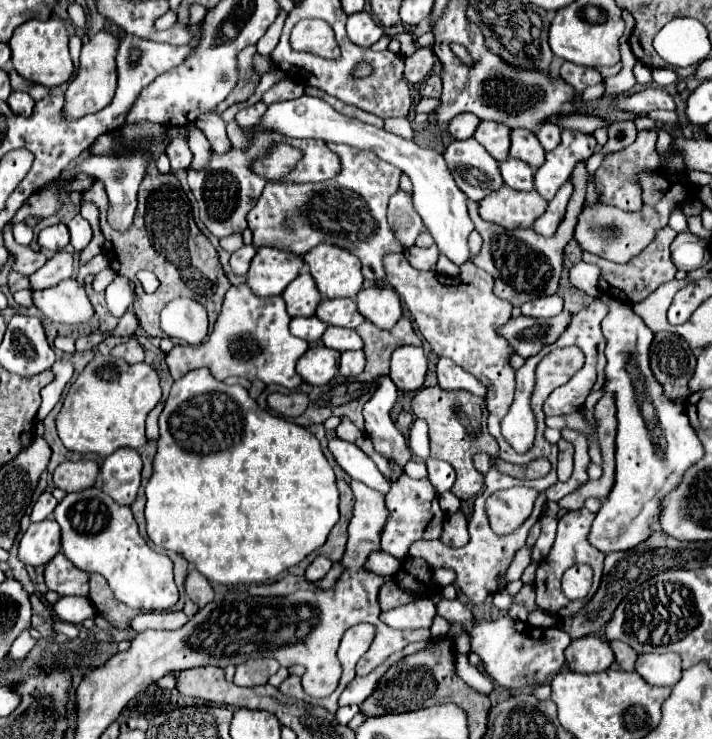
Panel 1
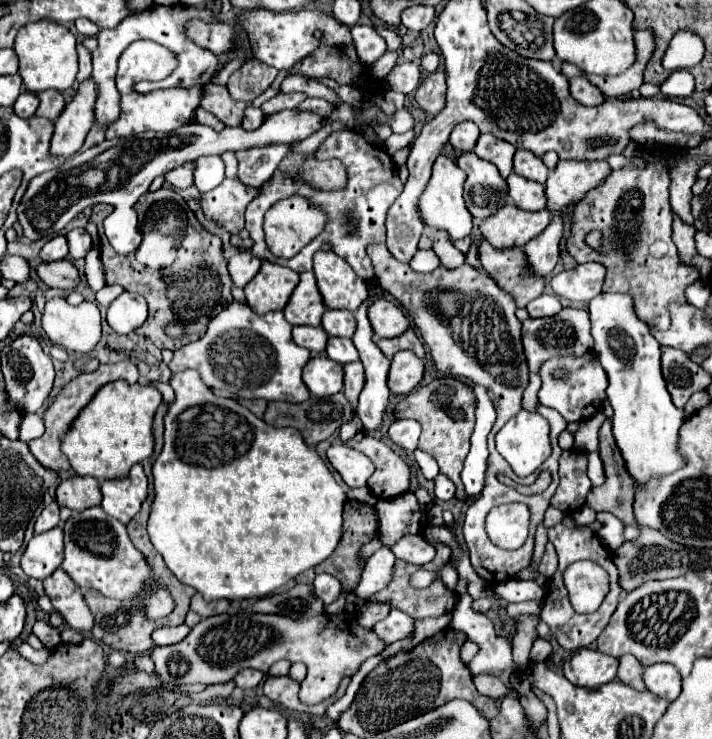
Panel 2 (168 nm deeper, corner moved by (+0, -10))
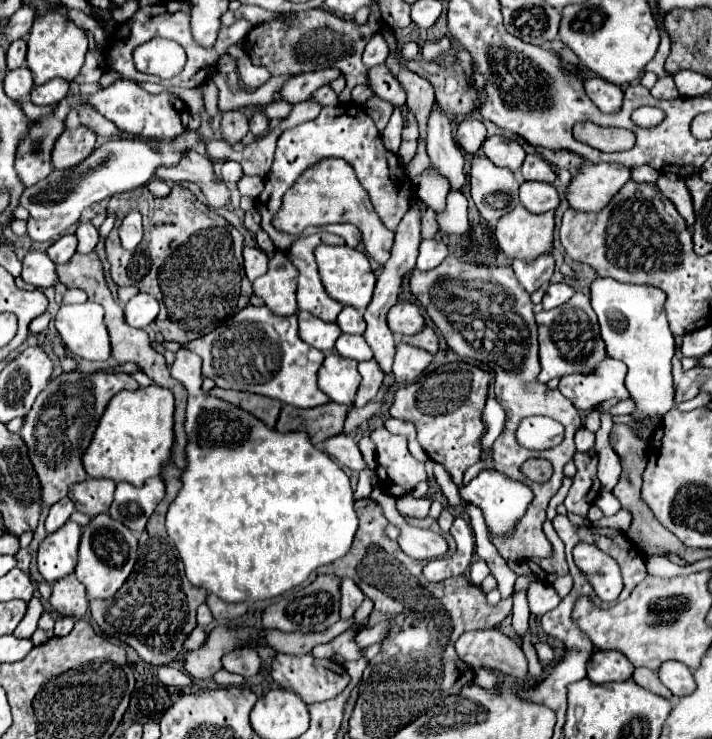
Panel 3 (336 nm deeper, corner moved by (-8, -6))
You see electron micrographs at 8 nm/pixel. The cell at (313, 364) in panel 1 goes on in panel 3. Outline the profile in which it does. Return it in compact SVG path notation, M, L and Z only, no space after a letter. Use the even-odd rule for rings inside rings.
M332 352L326 356L320 372L318 372L318 386L332 402L352 406L356 398L356 390L360 386L360 372L358 362L350 358L342 358L340 354Z

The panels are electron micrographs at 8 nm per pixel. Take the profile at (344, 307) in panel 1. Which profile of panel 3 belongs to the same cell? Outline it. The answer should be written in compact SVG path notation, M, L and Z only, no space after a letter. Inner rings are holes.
M344 306L344 310L338 314L336 322L342 328L342 332L346 332L346 334L364 334L364 330L366 330L362 312L352 306Z

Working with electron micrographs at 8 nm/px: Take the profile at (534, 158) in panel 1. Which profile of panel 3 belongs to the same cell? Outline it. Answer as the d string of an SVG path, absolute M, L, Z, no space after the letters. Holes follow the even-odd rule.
M528 154L522 168L520 168L520 174L524 180L536 180L536 182L554 182L556 180L556 174L554 174L554 168L538 154Z

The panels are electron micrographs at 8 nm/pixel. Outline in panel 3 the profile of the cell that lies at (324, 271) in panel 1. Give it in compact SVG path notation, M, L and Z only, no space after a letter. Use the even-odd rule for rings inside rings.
M322 244L322 246L316 246L314 256L316 256L320 280L326 288L326 292L334 300L338 300L346 306L354 306L356 310L362 310L370 304L374 284L376 284L376 276L370 270L370 260L364 252L350 248L350 246L326 246L326 244Z

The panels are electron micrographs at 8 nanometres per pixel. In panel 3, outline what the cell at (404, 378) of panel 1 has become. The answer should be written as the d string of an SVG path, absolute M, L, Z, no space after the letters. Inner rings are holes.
M400 342L396 346L396 356L394 356L394 366L392 366L396 382L400 384L414 382L426 370L430 362L432 362L432 356L426 350Z

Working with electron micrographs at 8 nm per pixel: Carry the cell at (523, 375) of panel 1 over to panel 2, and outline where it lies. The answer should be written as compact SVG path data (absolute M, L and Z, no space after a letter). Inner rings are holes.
M586 352L582 356L556 356L556 358L542 364L540 378L542 378L542 388L538 392L540 404L560 412L560 416L566 422L580 422L580 420L596 414L600 410L602 402L604 402L604 392L606 392L606 386L608 386L606 372L600 366L598 356L592 354L592 352ZM556 368L566 368L568 378L566 380L556 380L552 376L552 372Z

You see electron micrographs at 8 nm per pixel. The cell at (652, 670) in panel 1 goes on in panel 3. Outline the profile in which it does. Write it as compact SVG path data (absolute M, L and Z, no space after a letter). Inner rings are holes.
M682 662L662 664L658 670L658 678L676 698L692 694L696 688L694 678L692 678L692 670L686 668L686 664L682 664Z

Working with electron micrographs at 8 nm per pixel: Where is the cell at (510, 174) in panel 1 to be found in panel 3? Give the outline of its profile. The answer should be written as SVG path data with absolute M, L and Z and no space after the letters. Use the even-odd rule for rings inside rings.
M524 182L520 186L520 202L532 214L544 214L548 210L556 210L560 204L560 196L552 184L546 182Z

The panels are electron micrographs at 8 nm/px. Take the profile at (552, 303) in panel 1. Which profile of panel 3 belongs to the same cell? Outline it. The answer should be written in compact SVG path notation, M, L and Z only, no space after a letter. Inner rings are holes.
M558 282L558 284L550 284L544 298L542 298L542 306L544 310L550 310L550 308L556 308L560 304L564 304L566 300L570 300L574 296L574 288L566 282Z

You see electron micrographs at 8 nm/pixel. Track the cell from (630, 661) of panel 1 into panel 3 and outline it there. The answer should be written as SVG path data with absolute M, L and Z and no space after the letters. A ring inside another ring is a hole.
M636 668L632 680L634 680L638 686L642 686L642 688L646 688L646 690L650 690L650 692L662 696L662 698L668 698L668 700L672 698L672 692L670 692L668 688L664 688L664 684L658 680L658 674L656 674L654 670Z

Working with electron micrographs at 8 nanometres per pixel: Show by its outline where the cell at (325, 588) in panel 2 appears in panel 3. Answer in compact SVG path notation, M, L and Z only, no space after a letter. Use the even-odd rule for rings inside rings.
M344 578L344 580L342 580L340 590L342 590L340 616L342 616L342 620L350 620L350 618L354 616L356 608L362 604L362 600L364 600L366 596L360 592L360 588L358 588L350 578Z

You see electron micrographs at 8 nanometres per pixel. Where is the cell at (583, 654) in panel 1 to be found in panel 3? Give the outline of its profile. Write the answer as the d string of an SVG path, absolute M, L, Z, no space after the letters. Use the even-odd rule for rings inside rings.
M596 650L588 664L588 678L592 682L624 682L632 676L634 666L618 650Z

